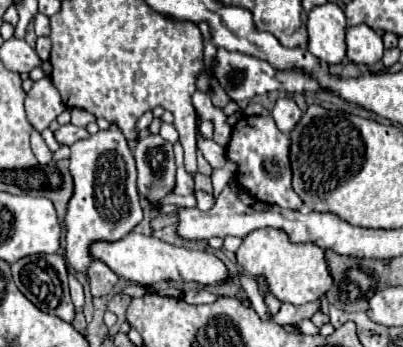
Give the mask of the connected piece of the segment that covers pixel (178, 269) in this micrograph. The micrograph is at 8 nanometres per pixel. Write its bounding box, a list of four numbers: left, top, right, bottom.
[91,232,231,286]

